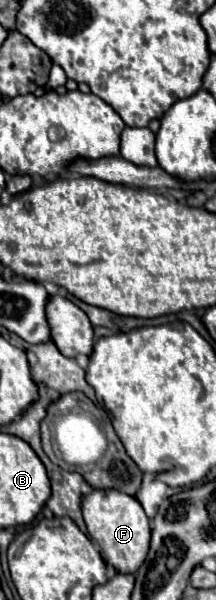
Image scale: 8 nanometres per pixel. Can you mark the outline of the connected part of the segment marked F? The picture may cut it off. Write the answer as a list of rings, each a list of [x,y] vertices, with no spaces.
[[[94,490],[82,502],[84,522],[88,526],[90,538],[100,546],[106,564],[114,566],[120,574],[134,574],[146,560],[150,548],[150,526],[140,502],[118,490]]]

